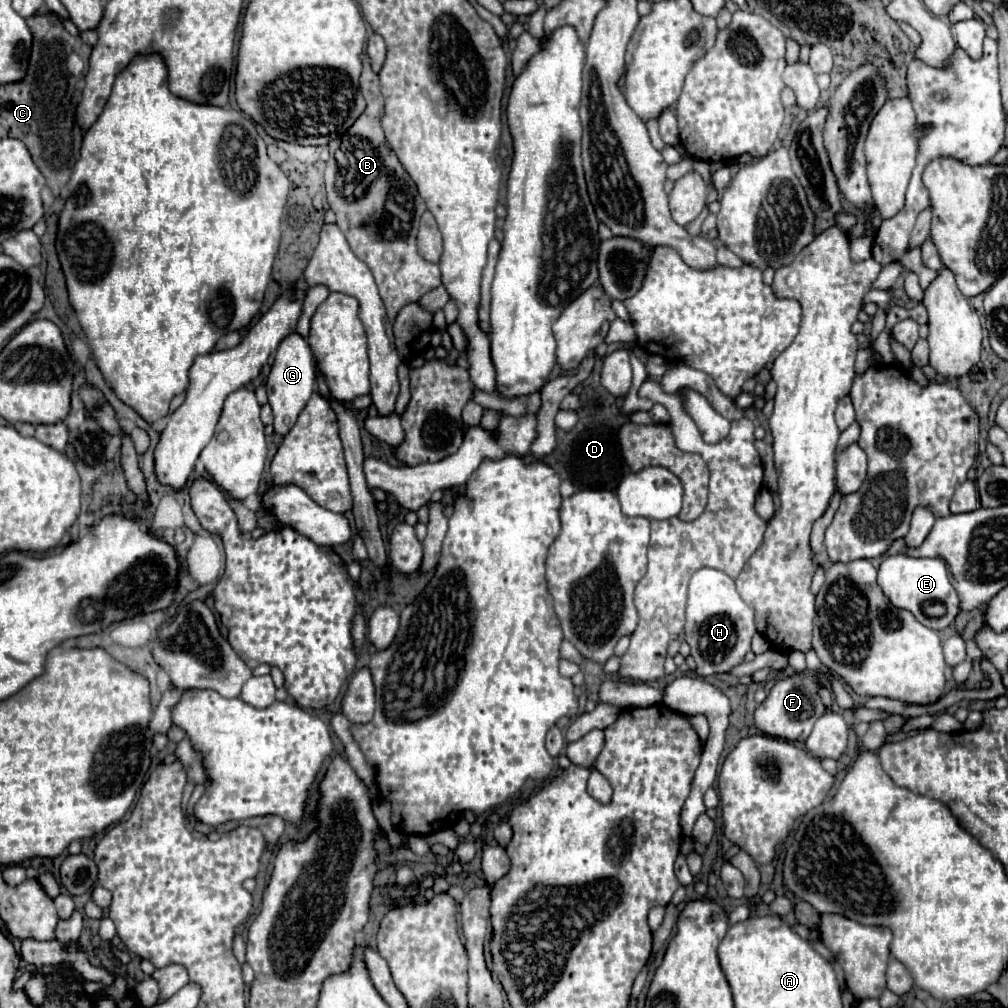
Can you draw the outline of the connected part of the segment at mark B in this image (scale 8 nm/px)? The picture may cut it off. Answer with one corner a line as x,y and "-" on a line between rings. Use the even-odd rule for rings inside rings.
366,52
360,54
360,60
360,86
366,98
366,110
348,132
332,144
332,158
328,160
324,180
328,204
336,214
336,224
344,232
352,252
372,270
388,318
394,320
406,304
416,302
420,296
440,286
440,268
438,264
424,260
416,250
418,222
426,204
384,138
380,126
384,98
378,88
378,76
372,72

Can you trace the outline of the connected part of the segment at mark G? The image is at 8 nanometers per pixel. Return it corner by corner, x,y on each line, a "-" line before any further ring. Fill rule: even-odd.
290,332
278,346
276,358
272,364
272,370
266,380
266,390
268,390
268,402
274,412
274,430
278,434
288,434
292,426
298,420
300,410
304,404
310,400
314,392
314,382
316,382
316,368
314,368
314,358
308,342
298,334

